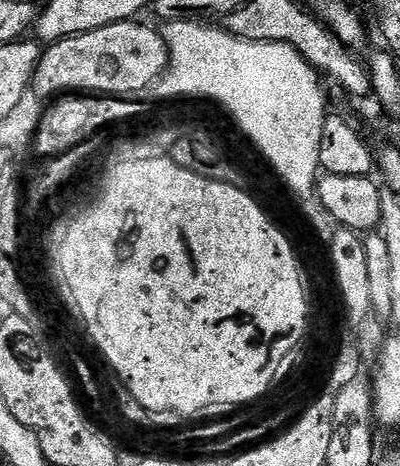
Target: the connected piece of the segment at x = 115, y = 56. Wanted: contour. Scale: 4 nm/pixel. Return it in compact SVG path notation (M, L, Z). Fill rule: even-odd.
M141 20L116 22L103 28L95 28L91 32L48 43L42 49L41 58L33 69L31 89L44 100L66 92L92 92L97 96L137 96L140 90L147 89L149 85L150 89L160 79L166 65L165 37L161 35L160 29L152 30L151 27L144 26Z

